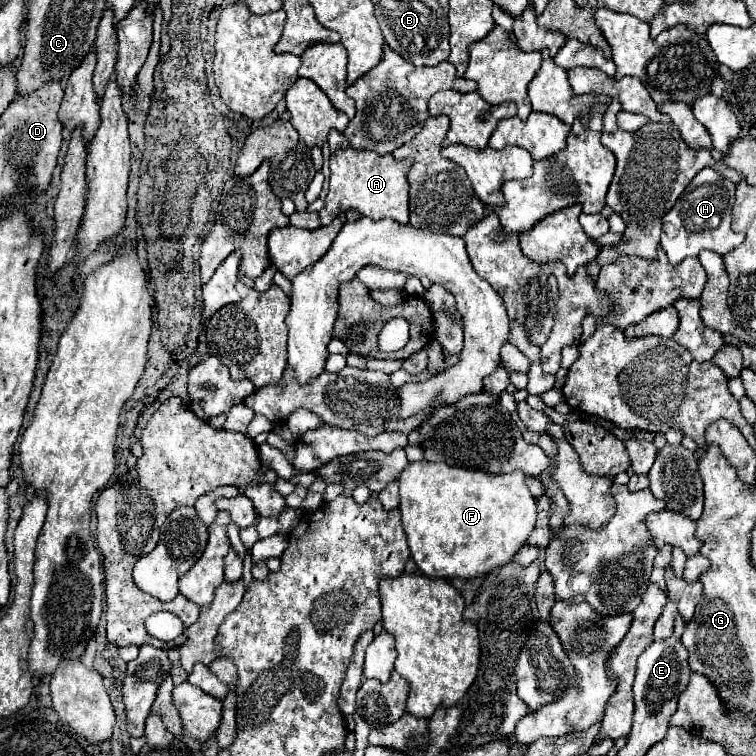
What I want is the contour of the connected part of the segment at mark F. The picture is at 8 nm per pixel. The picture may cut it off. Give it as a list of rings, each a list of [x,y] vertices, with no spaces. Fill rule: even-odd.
[[[422,460],[408,464],[398,482],[402,526],[408,538],[410,556],[416,562],[418,570],[428,578],[484,578],[494,568],[508,564],[534,530],[536,498],[526,486],[526,476],[518,470],[514,474],[500,476]]]

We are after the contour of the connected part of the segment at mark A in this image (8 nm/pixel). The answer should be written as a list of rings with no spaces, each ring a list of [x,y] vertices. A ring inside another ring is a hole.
[[[346,148],[338,150],[330,158],[330,190],[326,196],[326,204],[320,210],[322,226],[328,226],[336,216],[358,210],[362,216],[372,220],[392,218],[398,224],[409,223],[409,184],[406,178],[408,162],[398,162],[392,154],[380,156],[366,150]]]

